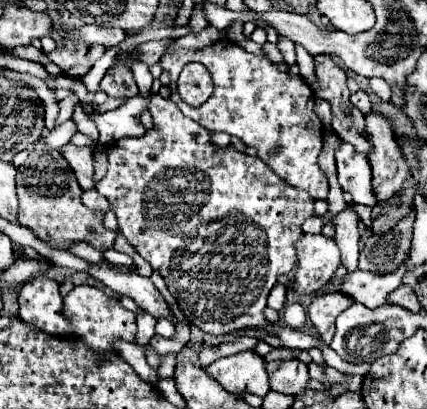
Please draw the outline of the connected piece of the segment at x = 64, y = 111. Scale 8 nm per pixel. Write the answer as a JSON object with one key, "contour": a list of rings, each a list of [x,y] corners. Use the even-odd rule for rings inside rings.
{"contour":[[[71,92],[67,98],[63,98],[61,102],[59,102],[59,116],[57,116],[57,124],[63,124],[63,122],[67,122],[69,118],[71,118],[71,112],[73,112],[73,108],[75,108],[75,104],[79,102],[79,98],[77,98],[77,94],[75,92]]]}

